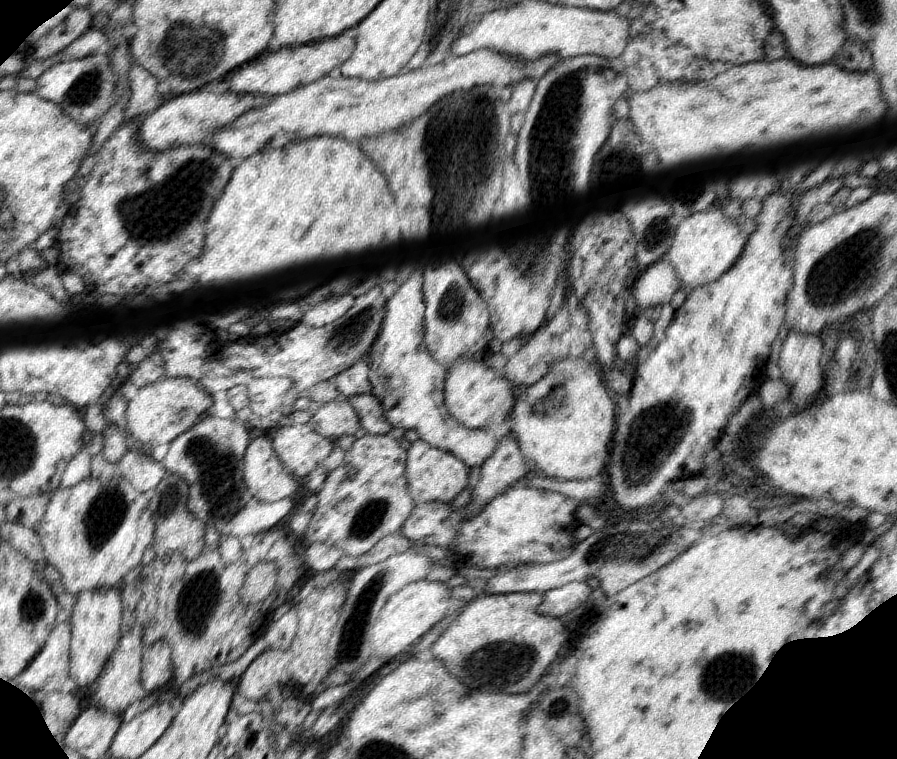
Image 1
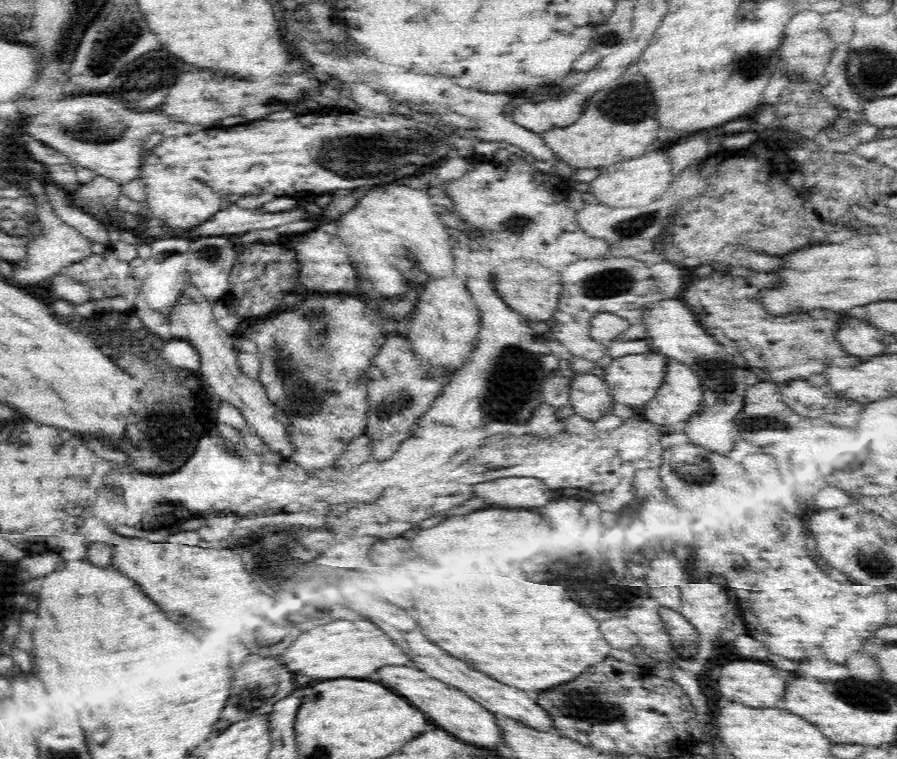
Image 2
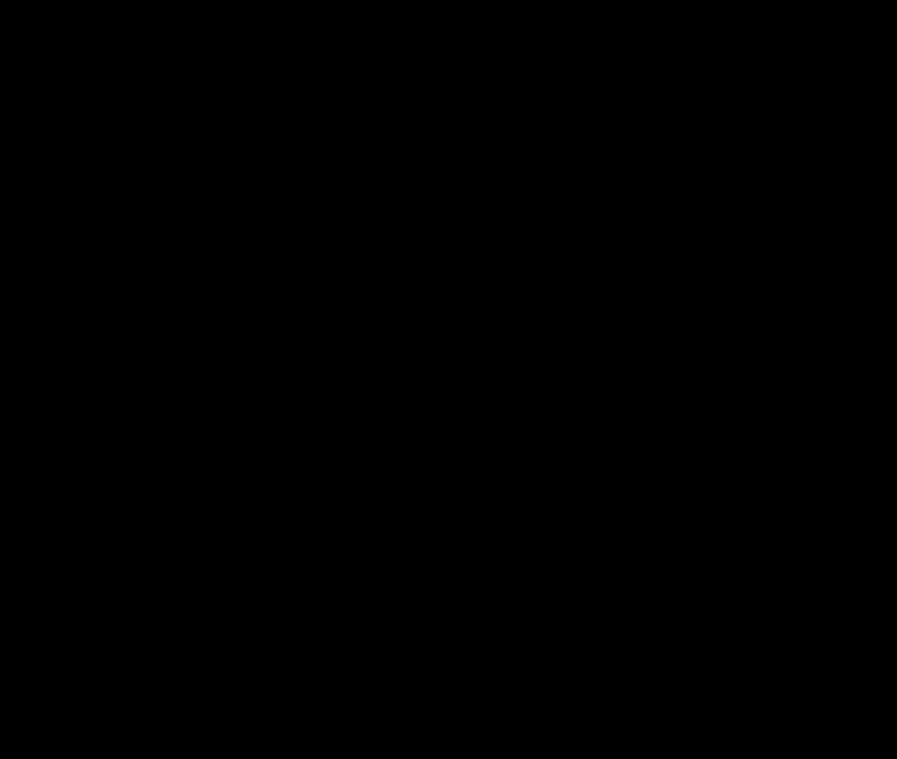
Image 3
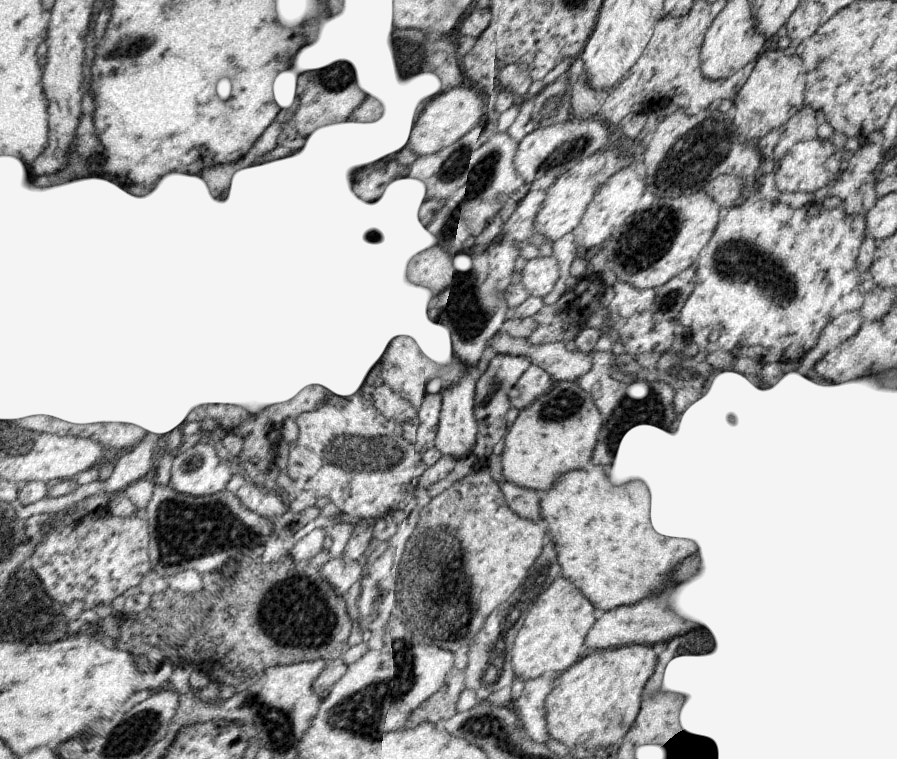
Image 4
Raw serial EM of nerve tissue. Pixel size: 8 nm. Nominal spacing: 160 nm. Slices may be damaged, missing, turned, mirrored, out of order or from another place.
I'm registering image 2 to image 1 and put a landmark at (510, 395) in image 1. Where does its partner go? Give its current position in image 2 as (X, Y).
(416, 266)

